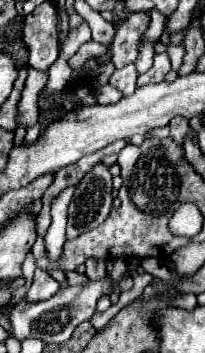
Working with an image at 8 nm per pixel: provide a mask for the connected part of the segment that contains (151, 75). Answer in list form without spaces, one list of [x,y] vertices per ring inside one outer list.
[[[166,52],[156,54],[156,56],[154,56],[154,66],[152,66],[146,74],[140,74],[138,86],[152,84],[152,82],[162,82],[168,72],[170,72],[170,58],[168,58],[168,54],[166,54]]]

